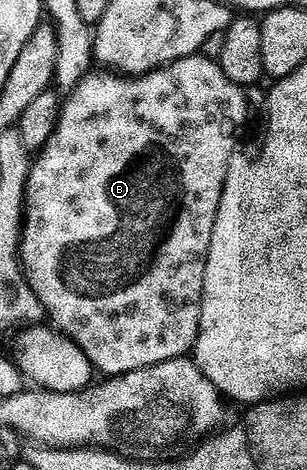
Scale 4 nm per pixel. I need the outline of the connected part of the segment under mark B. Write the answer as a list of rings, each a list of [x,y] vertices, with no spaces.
[[[198,54],[136,78],[126,78],[108,70],[90,71],[68,93],[69,101],[65,100],[60,105],[57,129],[45,147],[36,153],[29,169],[21,230],[21,263],[29,285],[45,307],[46,317],[50,321],[53,319],[52,327],[76,342],[94,369],[100,375],[102,372],[102,377],[126,376],[128,372],[188,357],[194,351],[201,329],[201,303],[211,234],[215,234],[215,218],[219,214],[219,202],[227,182],[227,166],[239,143],[237,128],[249,120],[249,100],[245,92],[242,85],[231,82],[231,78],[223,74],[218,61]]]

